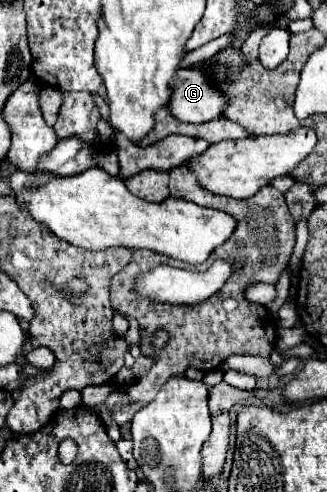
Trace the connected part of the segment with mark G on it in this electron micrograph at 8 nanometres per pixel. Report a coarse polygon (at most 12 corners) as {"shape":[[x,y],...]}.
{"shape":[[201,65],[173,77],[167,109],[185,123],[223,117],[229,97]]}

